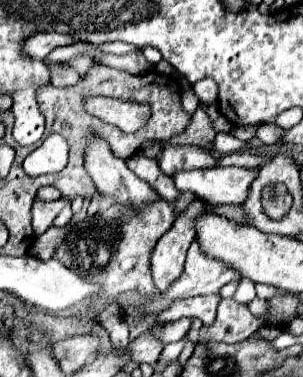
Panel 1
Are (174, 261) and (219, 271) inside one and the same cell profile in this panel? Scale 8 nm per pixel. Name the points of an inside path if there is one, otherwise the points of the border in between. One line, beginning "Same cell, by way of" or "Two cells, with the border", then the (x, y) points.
Two cells, with the border (157, 293), (165, 295), (169, 287), (172, 287), (172, 284), (181, 276), (181, 273), (184, 271), (188, 250), (195, 239)

